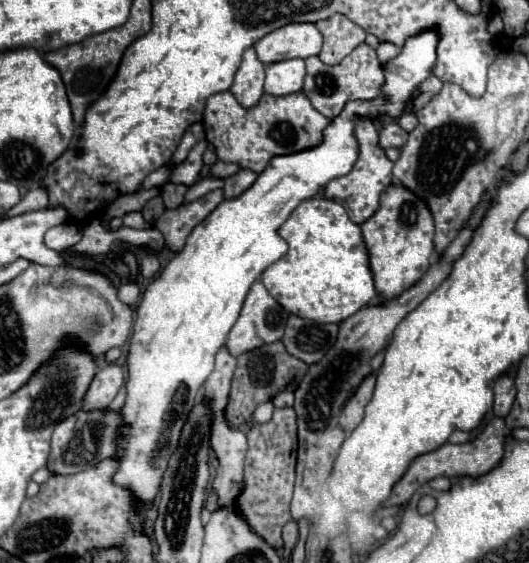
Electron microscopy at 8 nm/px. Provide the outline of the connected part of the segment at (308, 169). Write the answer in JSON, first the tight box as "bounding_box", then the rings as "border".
{"bounding_box":[115,28,439,510],"border":[[[435,28],[423,30],[407,38],[401,52],[383,66],[385,82],[381,90],[385,96],[375,100],[347,102],[343,112],[335,116],[329,122],[329,126],[323,130],[323,140],[319,146],[295,154],[273,156],[251,188],[247,188],[237,198],[223,200],[201,224],[193,228],[185,248],[165,266],[159,278],[147,286],[143,300],[137,308],[137,318],[133,324],[133,336],[131,336],[131,346],[127,356],[129,384],[127,384],[127,400],[123,406],[123,414],[127,414],[127,422],[131,422],[131,442],[123,442],[123,452],[119,454],[121,464],[115,474],[115,482],[119,486],[127,486],[137,496],[141,510],[147,510],[147,506],[153,504],[163,472],[169,466],[169,458],[175,452],[175,446],[179,444],[179,430],[183,428],[183,422],[187,420],[191,406],[195,406],[195,402],[199,400],[199,388],[211,374],[215,354],[225,344],[229,330],[239,318],[239,312],[243,308],[251,284],[265,272],[267,266],[283,258],[289,248],[287,242],[277,232],[279,226],[289,218],[289,214],[299,206],[299,202],[313,198],[333,178],[341,178],[351,172],[359,156],[359,142],[355,138],[355,126],[359,120],[373,120],[377,116],[399,118],[403,114],[407,104],[417,94],[419,84],[433,74],[437,62],[437,44],[439,44],[439,32]]]}

